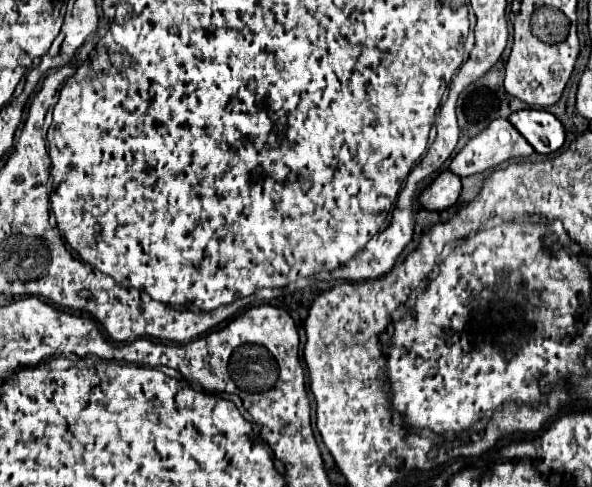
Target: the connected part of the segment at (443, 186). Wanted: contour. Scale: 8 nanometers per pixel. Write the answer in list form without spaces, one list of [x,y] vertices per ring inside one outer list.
[[[441,171],[437,179],[421,191],[419,203],[427,211],[443,211],[451,207],[461,193],[461,179],[451,171]]]

